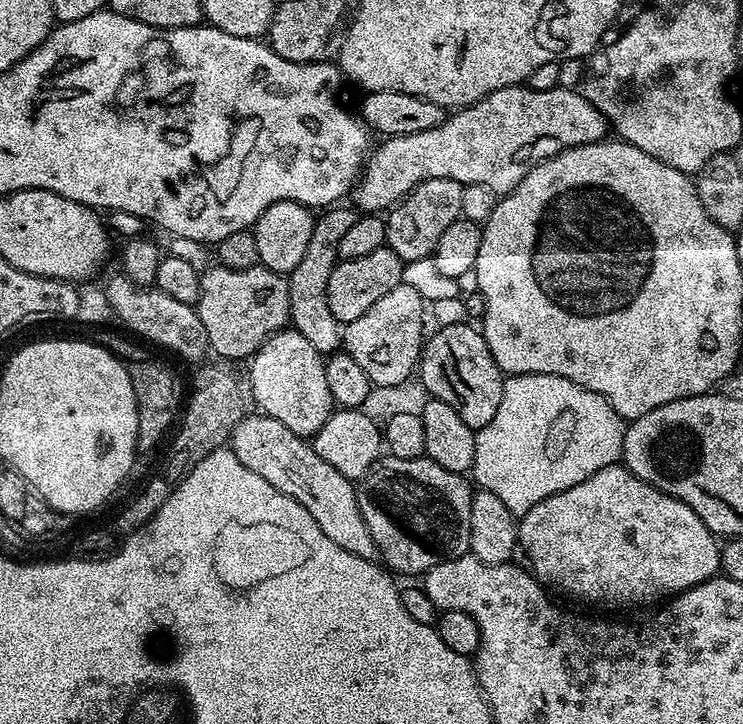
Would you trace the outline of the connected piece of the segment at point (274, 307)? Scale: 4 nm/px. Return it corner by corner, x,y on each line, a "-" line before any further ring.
263,266
250,270
205,267
200,274
200,296
194,307
206,330
208,348
225,360
244,360
289,323
288,282
281,273

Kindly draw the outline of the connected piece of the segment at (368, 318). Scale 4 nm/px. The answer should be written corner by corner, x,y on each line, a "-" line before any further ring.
405,284
394,286
390,294
385,294
366,310
359,318
354,318
354,322
343,325
342,328
342,348
366,370
366,378
370,378
373,385
384,388
392,388
395,384
400,384
408,375
417,371
420,362
420,350
424,346
426,331
424,332
424,316
426,320
426,302
418,294
418,290
412,289

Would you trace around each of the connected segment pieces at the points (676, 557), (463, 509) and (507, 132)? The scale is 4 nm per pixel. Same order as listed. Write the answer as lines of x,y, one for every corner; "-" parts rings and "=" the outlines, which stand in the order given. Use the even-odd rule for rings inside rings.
620,462
606,465
602,470
590,474
590,478
586,478
586,482
578,482
578,486
570,486
570,490
562,490
542,502
538,502
538,506
534,506
529,512
525,512
518,520
518,544
522,552
528,555
529,562
527,561
527,563
530,565
532,575
541,584
549,589
557,588
560,592
569,592
570,595
577,596
580,600
589,600
592,604
644,604
647,600
661,599
660,601
663,601
665,598
671,598
685,592
688,588
711,580
721,571
721,545
718,543
717,537
713,536
712,531
702,522
702,518
698,518
698,514
694,514
694,510
690,510
690,506
686,502
642,482
=
393,456
381,458
368,469
365,476
360,477
356,484
360,513
362,518
366,518
366,526
370,530
370,538
374,538
379,559
393,573
401,572
404,576
419,577
446,559
457,560
459,556
469,555
470,506
473,495
474,488
467,475
442,470
438,462
427,458
419,460
=
527,86
494,90
486,98
468,108
453,111
434,130
422,134
406,134
381,139
380,145
369,151
360,179
354,185
355,207
364,214
380,214
400,203
408,192
427,179
456,179
465,186
485,184
495,194
512,192
535,164
579,144
596,144
609,135
610,125
600,111
585,98
583,91
554,87
534,90

